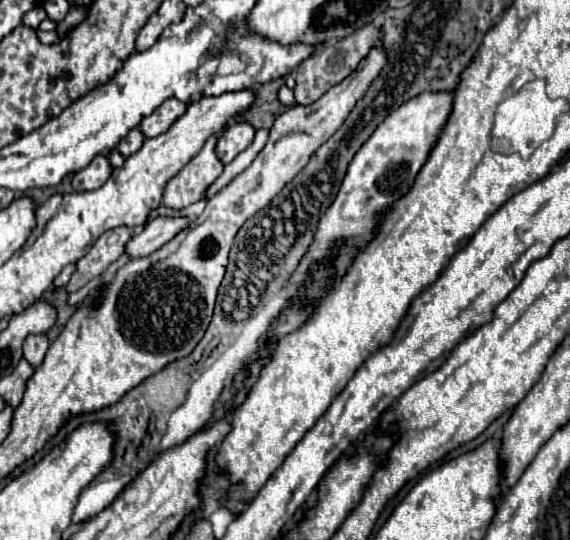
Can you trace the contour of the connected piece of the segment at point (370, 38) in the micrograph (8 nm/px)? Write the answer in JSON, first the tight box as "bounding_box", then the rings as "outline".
{"bounding_box":[295,23,383,105],"outline":[[[367,23],[361,29],[357,29],[355,33],[347,35],[345,39],[333,43],[333,45],[323,45],[323,49],[311,57],[307,57],[305,61],[301,61],[301,65],[295,69],[295,99],[299,105],[311,105],[315,103],[319,97],[323,97],[331,87],[339,85],[343,79],[347,79],[357,65],[361,63],[361,59],[365,59],[369,55],[371,49],[375,47],[383,47],[383,31],[381,27]]]}

